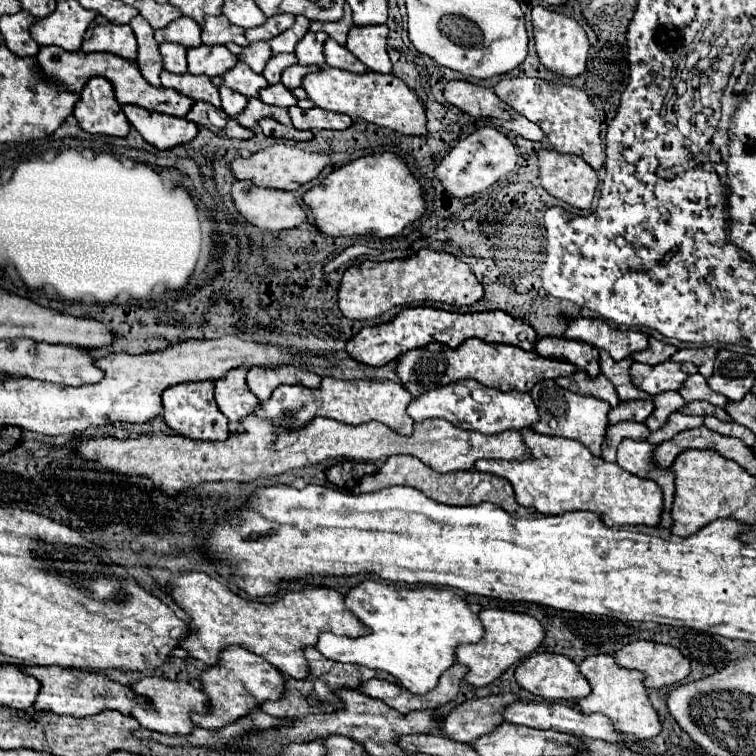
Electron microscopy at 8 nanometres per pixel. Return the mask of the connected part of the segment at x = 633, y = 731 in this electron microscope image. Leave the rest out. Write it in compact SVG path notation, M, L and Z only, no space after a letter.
M591 655L579 665L579 671L591 685L591 695L577 701L583 713L603 713L611 719L613 727L619 733L629 733L629 735L635 735L637 739L651 739L659 735L661 723L641 683L643 681L641 671L619 667L611 655Z

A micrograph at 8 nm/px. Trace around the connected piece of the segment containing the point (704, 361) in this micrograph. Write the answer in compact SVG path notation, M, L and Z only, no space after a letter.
M705 347L705 349L679 349L671 359L673 361L691 361L699 367L699 373L709 379L711 377L711 371L713 371L713 361L715 361L715 355L717 355L717 349L715 347Z

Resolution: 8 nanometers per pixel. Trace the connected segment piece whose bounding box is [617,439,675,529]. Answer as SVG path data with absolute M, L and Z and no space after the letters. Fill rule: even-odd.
M625 439L617 449L617 465L623 467L625 471L637 475L637 477L653 479L661 487L661 491L663 491L663 515L661 515L659 525L671 529L673 527L671 505L673 505L673 495L675 495L675 483L673 483L675 475L671 469L659 467L653 461L653 451L655 451L655 445L651 445L647 441Z

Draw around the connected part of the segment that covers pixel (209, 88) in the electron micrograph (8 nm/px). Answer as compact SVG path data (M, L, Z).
M161 71L161 85L191 97L193 101L207 101L215 107L221 107L219 89L211 83L207 75L191 75L191 73L175 75L169 71Z

